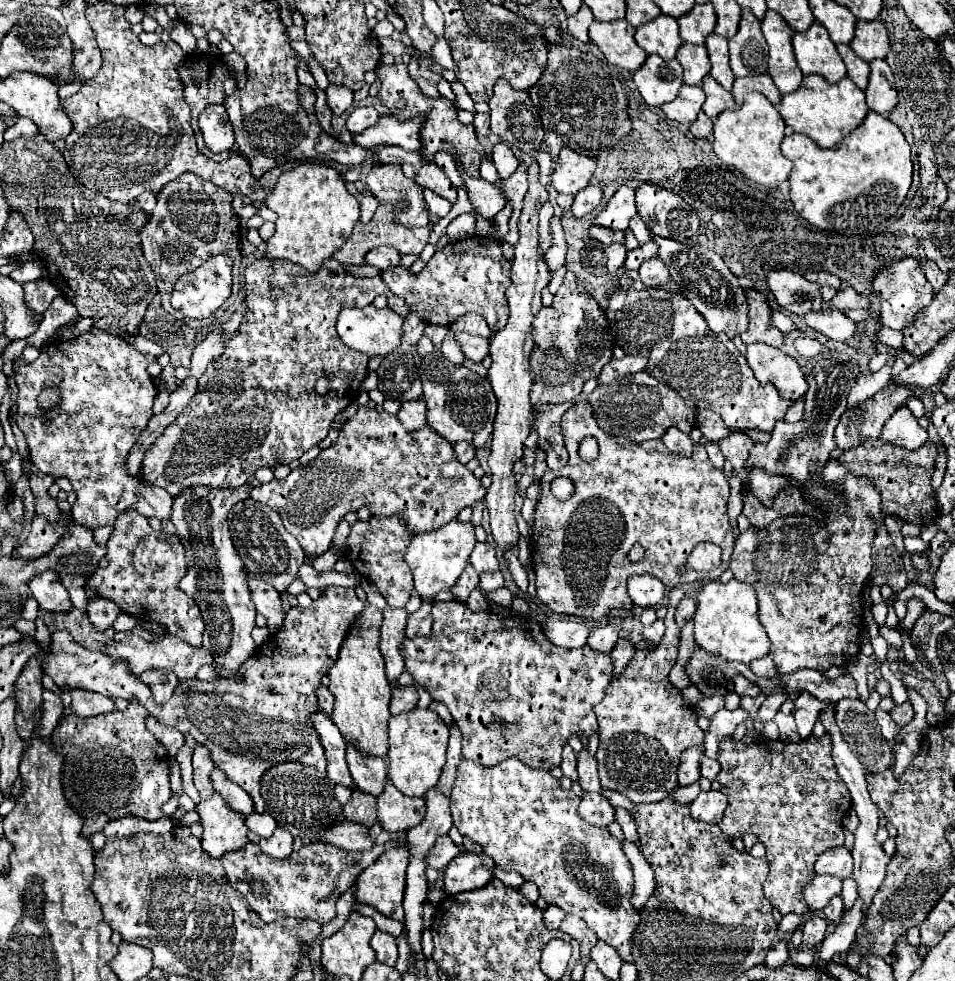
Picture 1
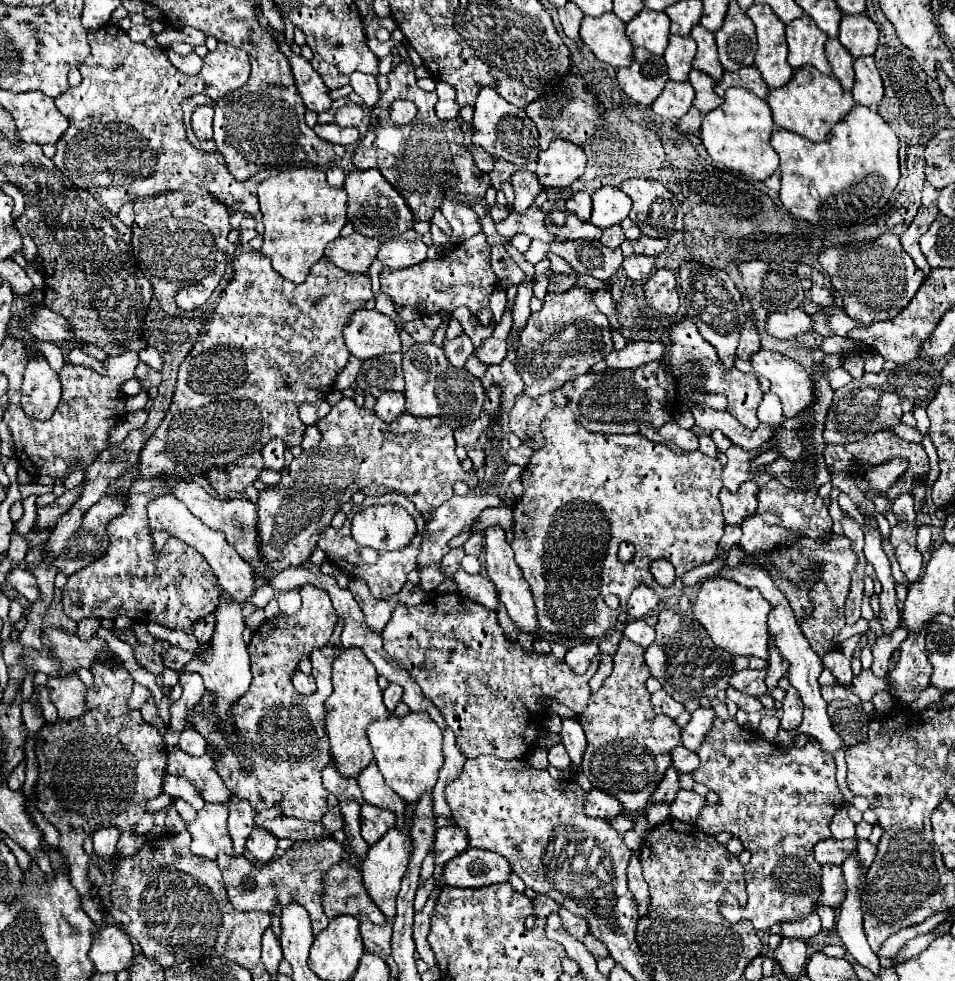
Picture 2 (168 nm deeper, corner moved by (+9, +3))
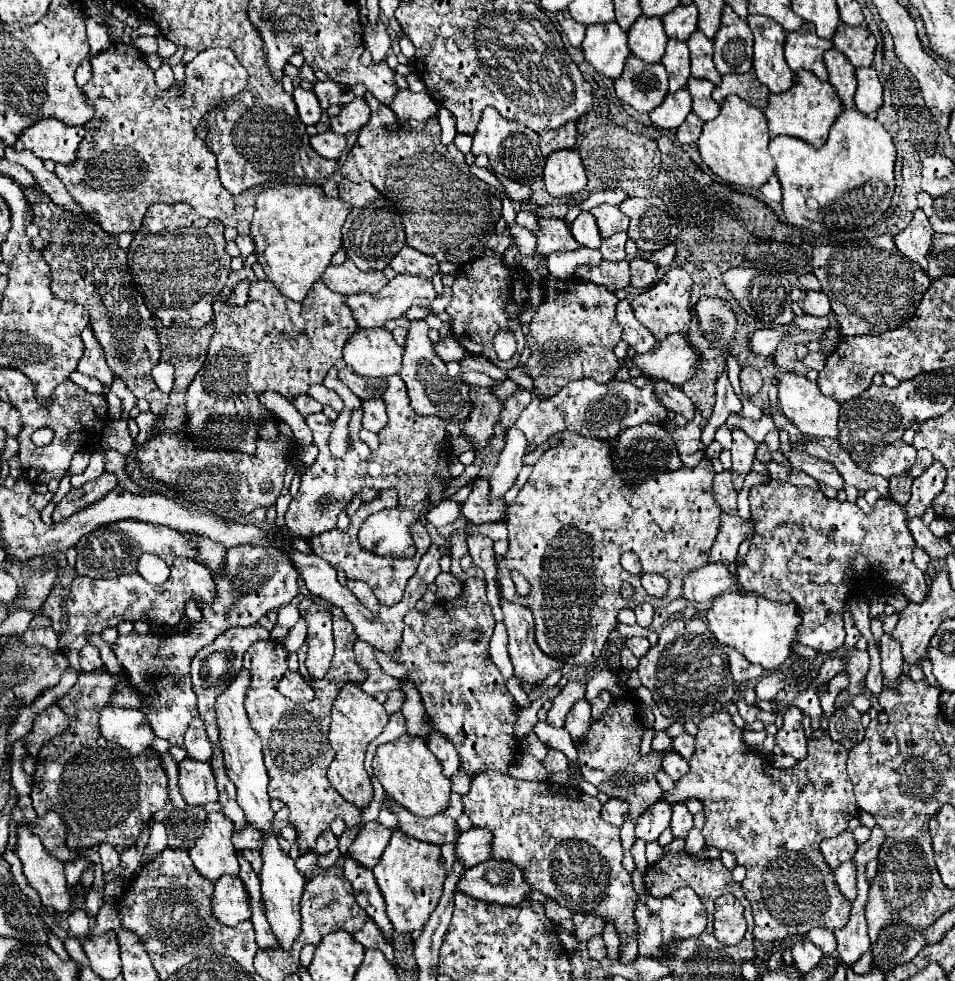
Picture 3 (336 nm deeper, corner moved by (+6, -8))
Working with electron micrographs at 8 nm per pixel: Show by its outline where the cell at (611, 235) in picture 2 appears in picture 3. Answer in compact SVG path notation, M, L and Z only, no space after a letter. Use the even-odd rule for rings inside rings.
M615 233L609 239L603 241L601 245L601 253L605 261L621 261L625 259L625 241L627 241L627 233Z

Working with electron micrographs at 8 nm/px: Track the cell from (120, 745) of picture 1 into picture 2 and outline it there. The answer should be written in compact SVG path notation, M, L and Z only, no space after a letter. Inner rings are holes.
M94 666L94 686L88 688L88 710L74 720L58 720L56 724L44 724L36 734L36 758L38 758L38 810L44 818L54 824L60 832L62 854L70 866L70 882L80 892L80 896L90 892L90 884L86 880L88 872L88 854L82 850L84 838L88 838L100 826L118 826L122 832L122 840L132 838L128 832L134 830L136 822L142 818L146 802L162 794L162 778L166 772L168 748L158 734L158 730L144 722L138 710L128 706L132 694L132 676L124 668L110 670L106 666Z

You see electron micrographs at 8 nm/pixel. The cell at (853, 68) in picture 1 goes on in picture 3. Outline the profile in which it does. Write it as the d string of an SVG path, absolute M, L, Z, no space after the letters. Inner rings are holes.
M837 49L825 51L825 65L827 65L827 73L829 73L829 83L835 87L843 107L851 109L853 107L853 95L857 89L855 67Z

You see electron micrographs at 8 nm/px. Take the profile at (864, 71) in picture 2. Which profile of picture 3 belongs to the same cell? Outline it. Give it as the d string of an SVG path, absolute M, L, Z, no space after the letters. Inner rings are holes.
M873 67L857 69L857 91L855 91L855 107L865 115L875 115L883 105L883 87Z

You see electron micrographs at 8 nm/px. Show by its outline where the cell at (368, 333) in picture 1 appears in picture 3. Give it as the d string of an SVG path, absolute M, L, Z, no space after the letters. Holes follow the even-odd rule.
M361 329L343 347L343 359L361 377L387 379L401 369L403 349L385 329Z

